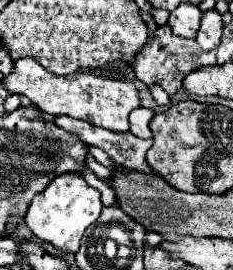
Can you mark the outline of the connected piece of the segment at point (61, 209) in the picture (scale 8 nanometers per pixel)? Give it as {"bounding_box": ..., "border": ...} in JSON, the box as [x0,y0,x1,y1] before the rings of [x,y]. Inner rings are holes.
{"bounding_box":[25,174,101,254],"border":[[[63,174],[55,178],[43,194],[37,194],[31,204],[29,212],[25,216],[27,228],[33,232],[35,238],[53,244],[65,254],[75,254],[79,250],[79,242],[85,234],[85,230],[99,218],[101,214],[101,192],[91,188],[81,176],[77,174]]]}

